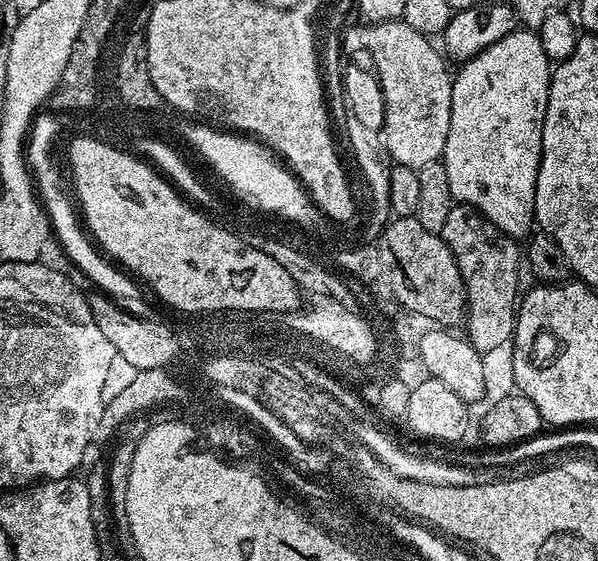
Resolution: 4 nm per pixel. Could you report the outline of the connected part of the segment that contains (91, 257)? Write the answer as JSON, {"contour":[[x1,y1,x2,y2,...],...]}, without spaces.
{"contour":[[48,112,38,113,36,119,33,120,33,125,30,128,29,139,26,145,26,160,29,162,30,171,35,177,35,186,38,190,38,197,45,210,46,216,50,222,50,229,54,237,63,244,63,248,69,259,74,260,76,266,94,283,93,286,97,287,106,295,111,292,123,292,119,286,127,286,130,275,127,275,120,267,117,267,112,261,109,261,99,250,98,247,92,242,92,239,86,234,82,223,80,222,76,207,73,206,61,184,59,176,61,172,61,160,63,164,63,157,66,153,66,145,64,142,68,139,68,133,65,130,64,117,62,114,47,114]]}

